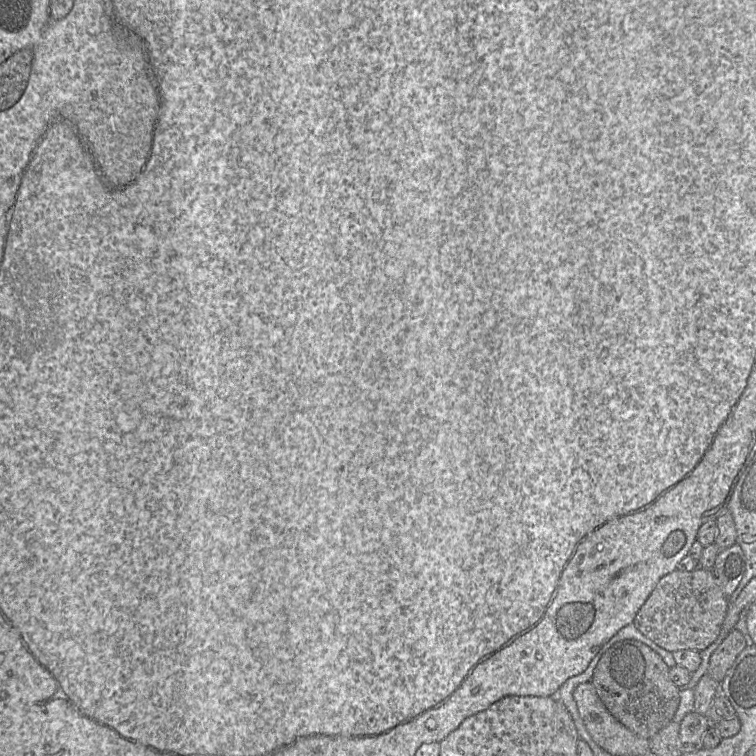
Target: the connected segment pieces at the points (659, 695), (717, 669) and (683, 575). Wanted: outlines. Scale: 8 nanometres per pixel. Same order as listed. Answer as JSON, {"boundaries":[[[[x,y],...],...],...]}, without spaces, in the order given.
{"boundaries":[[[[621,640],[603,654],[590,682],[619,722],[649,739],[673,720],[680,703],[680,688],[670,679],[669,670],[662,657],[647,645],[637,640]]],[[[736,629],[731,630],[711,655],[707,674],[716,682],[721,683],[746,646],[747,641],[744,635]]],[[[697,566],[693,571],[674,570],[664,575],[636,613],[633,624],[661,648],[703,651],[719,636],[727,613],[728,599],[711,569]]]]}

